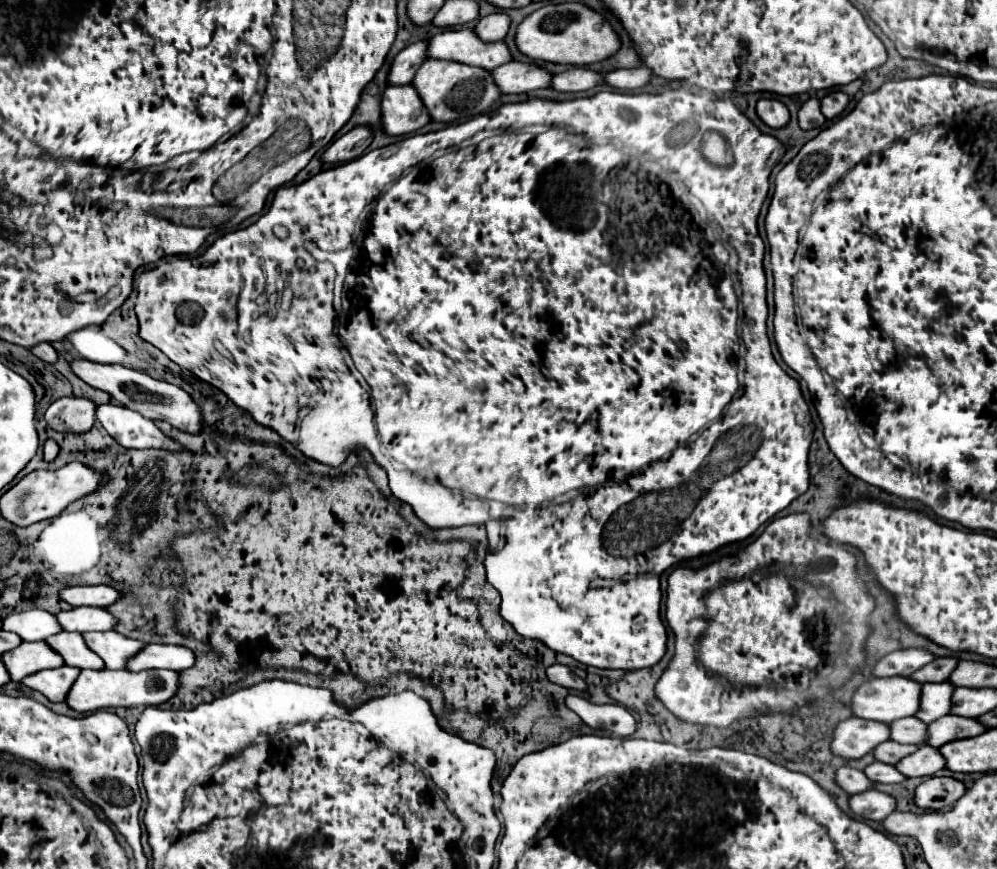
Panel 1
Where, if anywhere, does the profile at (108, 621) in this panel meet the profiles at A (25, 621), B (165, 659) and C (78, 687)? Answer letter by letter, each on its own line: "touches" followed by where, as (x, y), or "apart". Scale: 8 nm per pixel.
A: touches (58, 622)
B: apart
C: apart

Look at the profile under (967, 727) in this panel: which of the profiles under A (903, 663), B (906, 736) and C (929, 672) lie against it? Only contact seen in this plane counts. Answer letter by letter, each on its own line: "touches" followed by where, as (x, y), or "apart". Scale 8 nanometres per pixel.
A: apart
B: touches (924, 734)
C: apart

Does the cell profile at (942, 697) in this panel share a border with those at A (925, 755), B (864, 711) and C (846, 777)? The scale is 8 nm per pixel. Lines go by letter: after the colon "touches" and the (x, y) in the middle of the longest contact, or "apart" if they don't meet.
A: apart
B: touches (919, 701)
C: apart

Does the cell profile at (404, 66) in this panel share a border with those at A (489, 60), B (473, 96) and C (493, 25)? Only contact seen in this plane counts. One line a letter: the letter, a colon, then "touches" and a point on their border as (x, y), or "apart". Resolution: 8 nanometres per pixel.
A: touches (425, 50)
B: touches (415, 71)
C: apart

